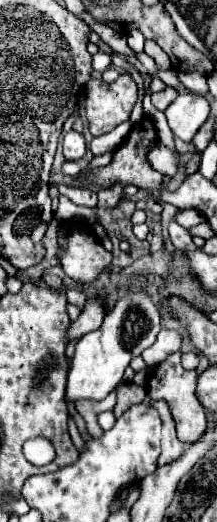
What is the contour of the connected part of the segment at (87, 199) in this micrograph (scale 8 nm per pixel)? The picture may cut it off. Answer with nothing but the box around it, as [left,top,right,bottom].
[57,183,97,208]

